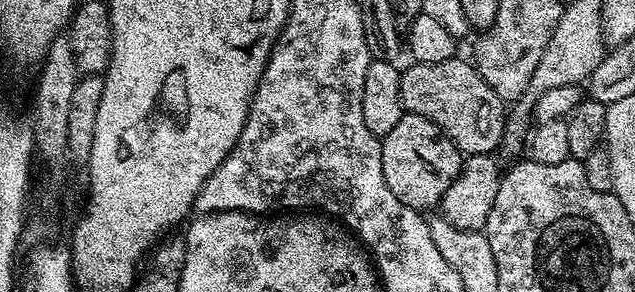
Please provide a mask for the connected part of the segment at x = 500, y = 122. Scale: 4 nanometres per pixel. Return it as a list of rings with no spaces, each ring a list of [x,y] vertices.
[[[457,58],[455,60],[447,60],[446,62],[430,62],[429,64],[417,64],[415,62],[409,63],[409,68],[406,67],[400,73],[399,80],[399,96],[400,103],[403,104],[405,113],[417,112],[422,118],[428,118],[434,126],[438,126],[452,139],[456,149],[460,151],[465,157],[477,156],[478,154],[492,154],[501,147],[504,139],[504,126],[506,123],[506,104],[498,98],[498,94],[494,94],[494,90],[490,90],[490,86],[486,86],[486,82],[476,72],[475,67],[471,63],[468,64],[463,58]]]

